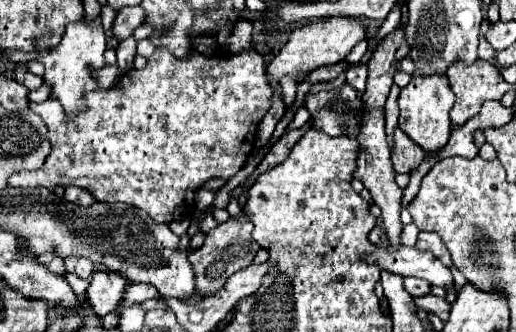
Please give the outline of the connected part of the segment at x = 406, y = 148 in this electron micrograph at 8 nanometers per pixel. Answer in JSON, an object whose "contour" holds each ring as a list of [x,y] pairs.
{"contour":[[[395,127],[393,149],[391,149],[391,163],[395,173],[411,173],[415,167],[419,167],[423,159],[425,151],[417,147],[413,141],[409,141],[409,137],[399,127]]]}

